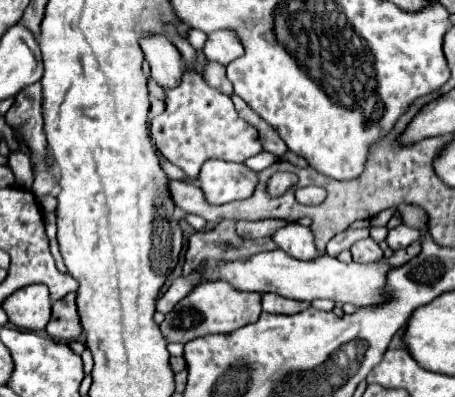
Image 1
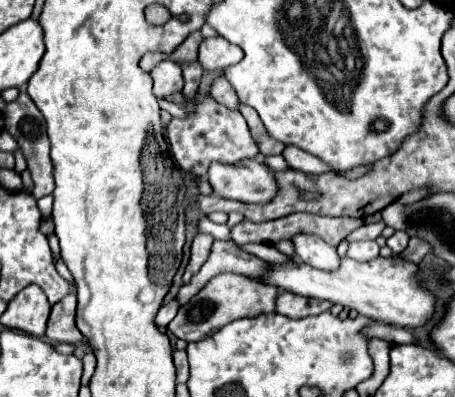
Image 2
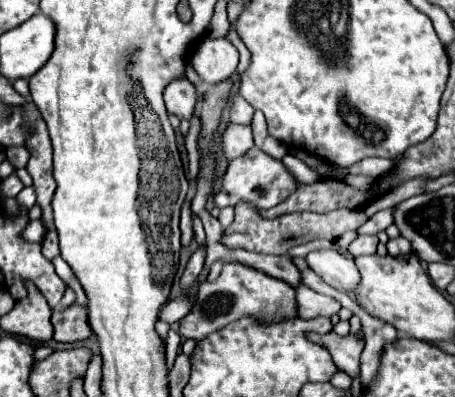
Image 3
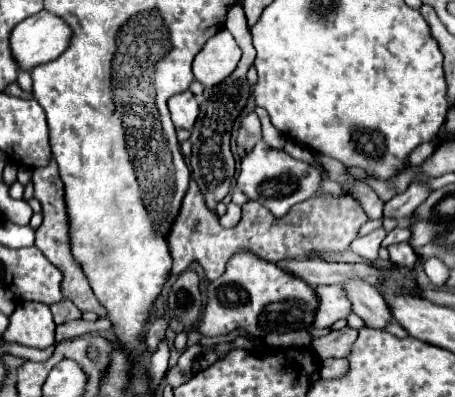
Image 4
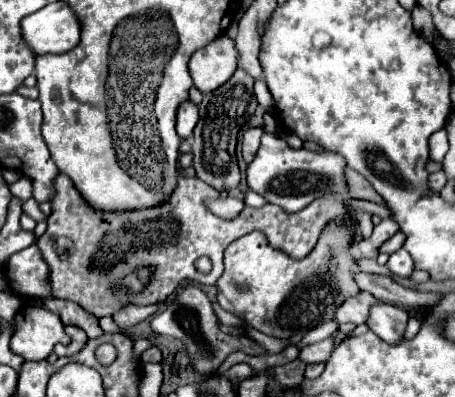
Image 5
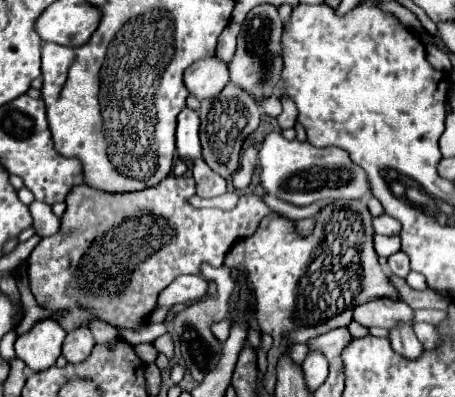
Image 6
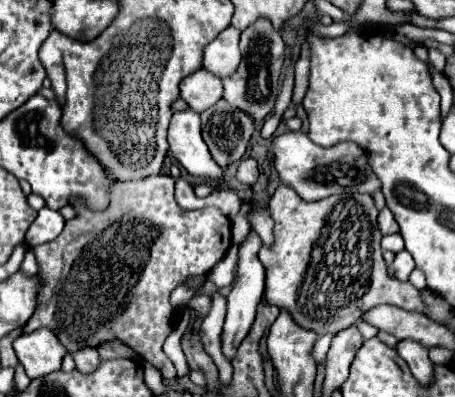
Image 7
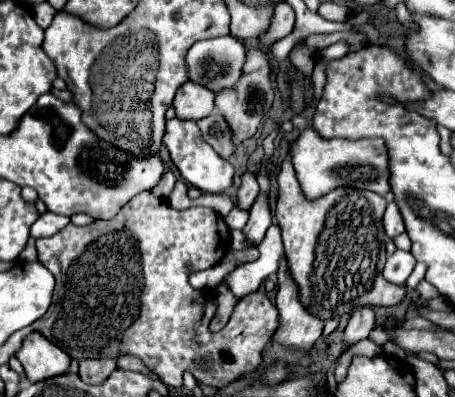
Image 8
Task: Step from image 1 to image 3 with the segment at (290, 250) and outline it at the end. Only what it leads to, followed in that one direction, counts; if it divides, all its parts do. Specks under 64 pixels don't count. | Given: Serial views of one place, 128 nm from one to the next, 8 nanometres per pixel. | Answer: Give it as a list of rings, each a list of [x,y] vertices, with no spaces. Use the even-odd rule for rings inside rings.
[[[314,250],[306,256],[306,262],[326,284],[340,292],[348,292],[360,282],[354,260],[340,256],[336,250]]]

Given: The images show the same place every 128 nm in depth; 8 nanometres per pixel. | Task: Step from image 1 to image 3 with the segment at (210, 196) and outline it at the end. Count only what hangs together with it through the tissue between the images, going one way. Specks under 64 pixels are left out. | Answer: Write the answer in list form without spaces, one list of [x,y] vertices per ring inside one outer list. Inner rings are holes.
[[[256,146],[246,152],[246,156],[230,160],[226,174],[222,178],[222,188],[228,192],[230,198],[250,202],[256,208],[272,208],[286,200],[296,190],[296,178],[284,168],[280,160],[274,160],[272,156],[266,156]]]

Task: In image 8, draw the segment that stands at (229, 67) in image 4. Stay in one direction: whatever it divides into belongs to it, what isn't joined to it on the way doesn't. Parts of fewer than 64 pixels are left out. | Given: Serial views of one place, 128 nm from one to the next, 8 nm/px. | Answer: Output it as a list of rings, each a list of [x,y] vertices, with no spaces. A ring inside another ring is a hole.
[[[188,80],[178,88],[174,108],[176,116],[182,120],[200,120],[214,110],[214,92]]]

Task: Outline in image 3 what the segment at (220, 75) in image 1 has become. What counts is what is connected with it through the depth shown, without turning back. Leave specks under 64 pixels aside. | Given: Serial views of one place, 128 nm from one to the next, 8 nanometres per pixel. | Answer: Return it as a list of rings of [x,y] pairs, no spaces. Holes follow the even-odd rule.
[[[236,92],[236,94],[230,96],[228,112],[230,112],[230,120],[232,120],[234,124],[250,124],[252,114],[254,114],[254,108],[248,106],[248,102]]]

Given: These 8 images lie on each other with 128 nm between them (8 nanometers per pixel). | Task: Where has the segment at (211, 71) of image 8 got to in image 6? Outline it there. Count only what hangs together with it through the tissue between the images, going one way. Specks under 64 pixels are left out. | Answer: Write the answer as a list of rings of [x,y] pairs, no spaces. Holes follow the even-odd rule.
[[[230,22],[224,32],[220,34],[220,40],[218,40],[218,48],[216,48],[216,56],[224,62],[230,62],[232,56],[234,56],[234,50],[236,50],[236,36],[240,32],[240,24],[236,22]]]

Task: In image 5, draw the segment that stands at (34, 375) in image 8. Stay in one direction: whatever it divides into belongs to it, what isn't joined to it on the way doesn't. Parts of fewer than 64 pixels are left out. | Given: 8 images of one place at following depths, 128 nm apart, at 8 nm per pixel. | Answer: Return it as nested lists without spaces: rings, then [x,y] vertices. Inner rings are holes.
[[[24,306],[14,316],[16,330],[10,340],[10,350],[24,360],[44,360],[54,344],[64,340],[64,324],[60,318],[42,306]]]

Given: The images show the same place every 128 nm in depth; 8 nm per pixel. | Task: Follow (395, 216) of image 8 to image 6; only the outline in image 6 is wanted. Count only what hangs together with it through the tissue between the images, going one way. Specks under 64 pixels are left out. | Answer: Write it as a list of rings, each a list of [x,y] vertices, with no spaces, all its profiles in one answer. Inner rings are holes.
[[[382,214],[378,218],[374,218],[374,230],[376,234],[384,234],[384,236],[396,236],[400,232],[400,222],[394,220],[392,216],[388,214]]]

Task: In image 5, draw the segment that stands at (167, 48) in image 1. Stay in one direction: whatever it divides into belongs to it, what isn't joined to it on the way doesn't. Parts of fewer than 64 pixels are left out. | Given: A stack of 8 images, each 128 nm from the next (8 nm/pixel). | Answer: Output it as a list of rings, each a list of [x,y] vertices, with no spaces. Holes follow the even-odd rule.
[[[184,100],[176,112],[176,130],[180,138],[190,138],[198,122],[198,106],[192,100]]]

